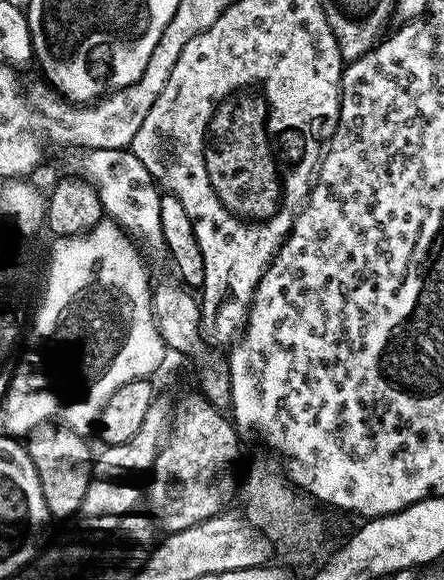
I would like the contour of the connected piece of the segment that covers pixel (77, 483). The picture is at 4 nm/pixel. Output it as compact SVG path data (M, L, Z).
M52 423L37 427L25 440L26 452L30 454L32 465L36 465L36 473L40 477L40 489L44 493L46 508L55 520L66 519L69 515L77 516L82 510L92 470L92 454L90 455L90 447L86 442L83 436Z

